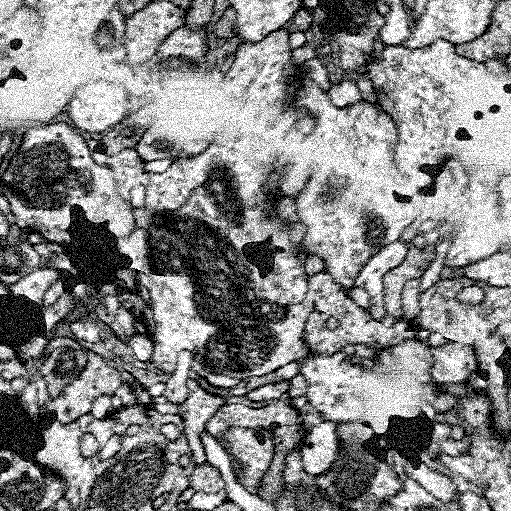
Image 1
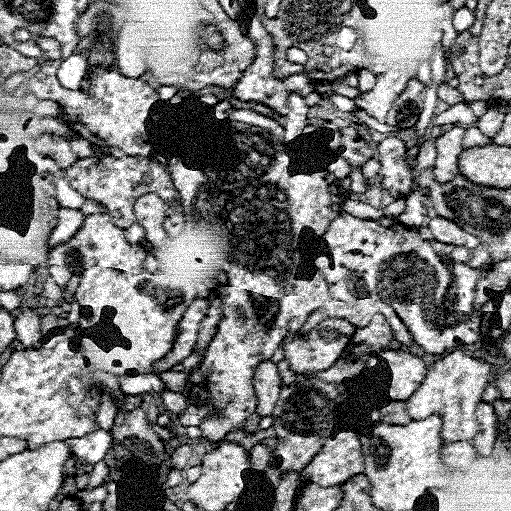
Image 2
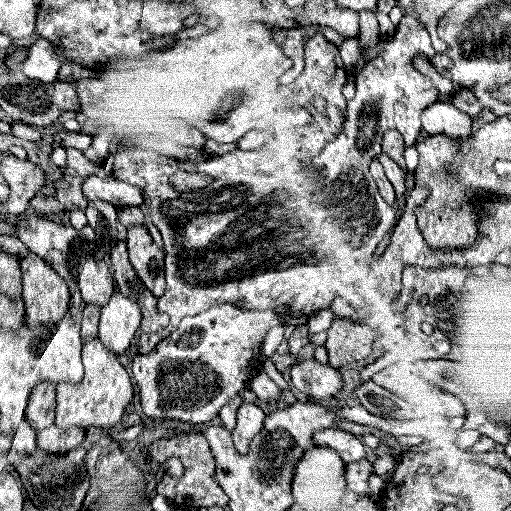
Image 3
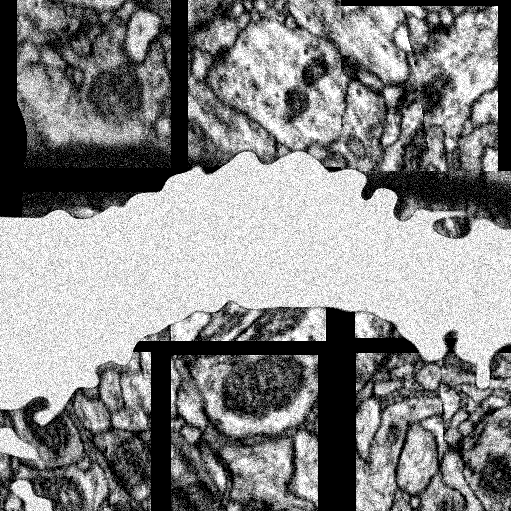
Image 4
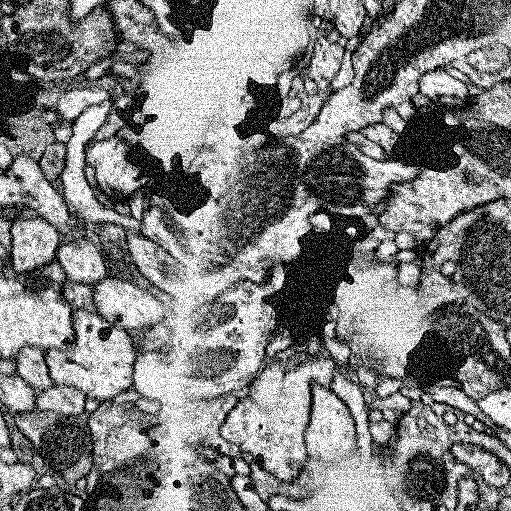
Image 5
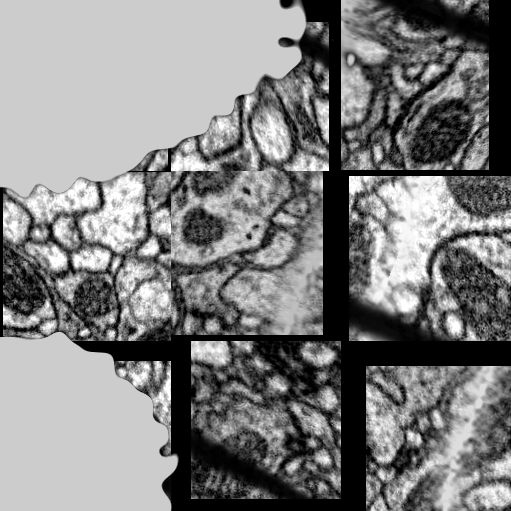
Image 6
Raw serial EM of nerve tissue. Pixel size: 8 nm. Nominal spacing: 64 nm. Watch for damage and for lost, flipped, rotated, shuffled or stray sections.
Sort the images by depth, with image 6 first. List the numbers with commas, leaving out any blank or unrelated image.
6, 5, 4, 3, 2, 1

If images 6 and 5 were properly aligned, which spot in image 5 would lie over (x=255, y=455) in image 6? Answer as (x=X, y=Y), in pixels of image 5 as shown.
(x=56, y=52)

